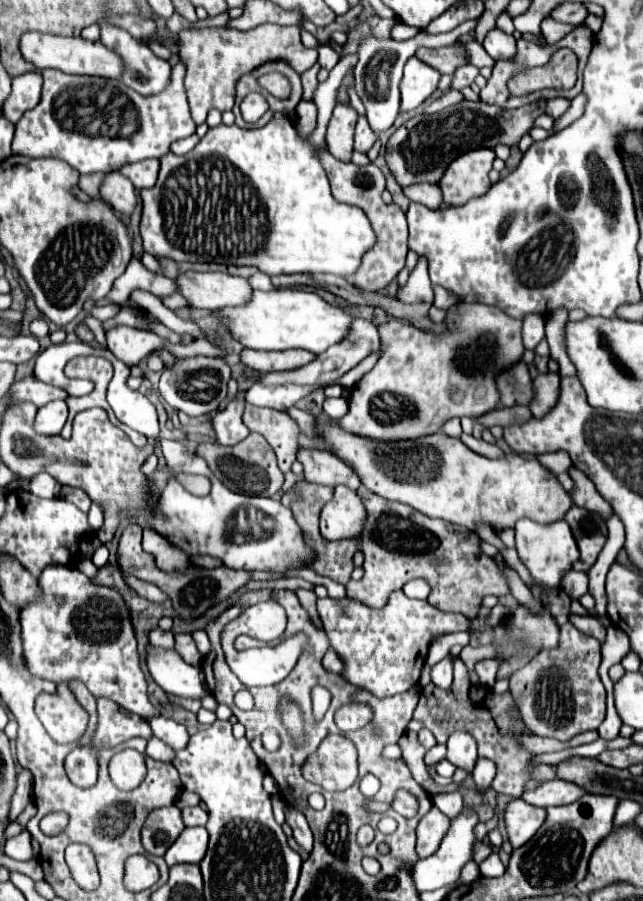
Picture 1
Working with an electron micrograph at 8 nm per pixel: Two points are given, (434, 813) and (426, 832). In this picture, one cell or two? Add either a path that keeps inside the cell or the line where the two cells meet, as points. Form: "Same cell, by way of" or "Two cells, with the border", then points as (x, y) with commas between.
Same cell, by way of (437, 825)

